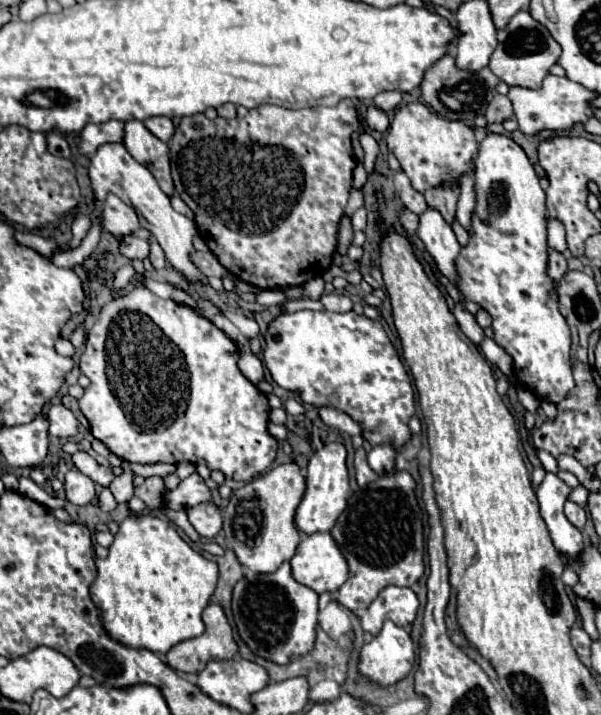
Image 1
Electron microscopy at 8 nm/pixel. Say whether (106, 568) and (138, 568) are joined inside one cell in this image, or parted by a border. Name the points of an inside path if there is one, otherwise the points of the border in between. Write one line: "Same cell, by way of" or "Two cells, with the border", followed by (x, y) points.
Same cell, by way of (130, 577), (141, 582)

